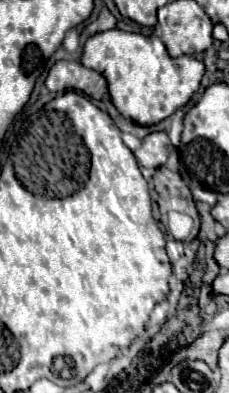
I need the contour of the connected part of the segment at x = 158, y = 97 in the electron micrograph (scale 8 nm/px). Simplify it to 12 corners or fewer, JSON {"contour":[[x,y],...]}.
{"contour":[[90,36],[80,62],[116,110],[152,126],[198,90],[204,64],[158,36]]}

